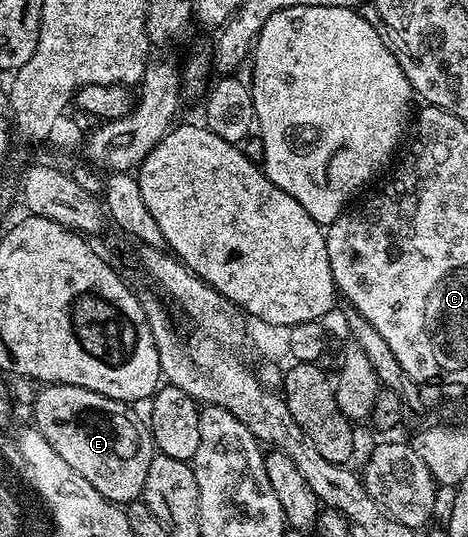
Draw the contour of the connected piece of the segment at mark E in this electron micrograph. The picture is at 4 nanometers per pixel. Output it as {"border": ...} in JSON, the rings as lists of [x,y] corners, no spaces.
{"border":[[[46,385],[38,389],[37,399],[32,404],[32,425],[42,433],[56,452],[59,452],[72,468],[75,468],[108,501],[118,504],[136,502],[141,498],[143,484],[147,480],[147,468],[155,453],[153,433],[149,430],[146,419],[136,414],[128,402],[111,400],[99,392],[91,392],[78,386]]]}

